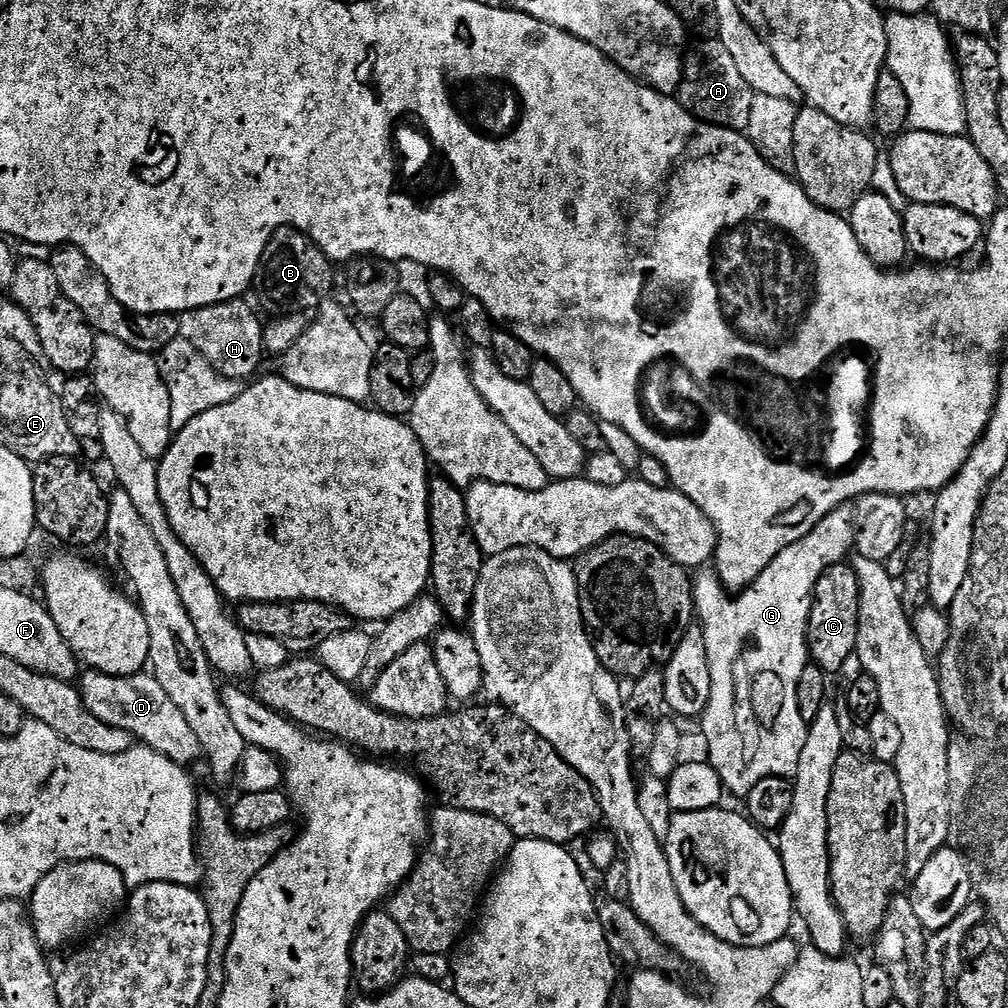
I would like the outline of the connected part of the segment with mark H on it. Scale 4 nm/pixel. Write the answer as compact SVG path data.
M230 298L221 304L179 313L181 337L190 342L190 346L194 346L194 350L198 350L218 374L241 382L255 377L261 371L260 363L266 360L264 324L246 301L244 298Z

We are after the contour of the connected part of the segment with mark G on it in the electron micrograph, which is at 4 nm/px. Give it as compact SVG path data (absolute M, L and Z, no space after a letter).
M851 503L836 508L806 538L794 542L794 546L786 546L766 570L750 587L743 592L733 595L724 587L720 577L712 570L700 570L695 573L692 585L692 598L694 601L694 612L698 617L699 627L704 630L704 641L706 642L706 658L710 662L710 686L740 686L746 684L746 688L752 686L756 680L758 668L764 672L774 672L774 688L776 688L776 702L774 710L762 710L762 732L748 730L752 724L746 722L746 738L740 736L736 724L726 724L726 722L736 722L732 718L740 714L732 714L736 710L726 710L734 708L728 704L728 698L740 698L740 696L728 696L728 694L710 694L710 702L706 706L702 717L702 730L706 734L706 742L710 742L710 754L708 762L712 764L714 770L721 776L725 789L729 793L747 798L750 790L762 782L762 778L771 776L783 776L785 778L795 777L800 759L802 758L802 746L806 746L806 734L808 724L802 722L802 714L798 714L798 678L802 678L802 670L810 663L808 655L808 619L812 609L812 595L816 589L818 578L830 566L845 563L849 559L848 551L851 553L856 546L856 528L852 524L856 517L855 507Z

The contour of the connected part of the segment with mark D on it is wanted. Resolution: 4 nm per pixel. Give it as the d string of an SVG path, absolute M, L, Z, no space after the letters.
M95 670L85 673L79 677L78 687L82 702L86 702L86 710L90 710L94 718L106 722L111 728L126 730L144 748L158 750L158 754L170 758L175 764L192 766L196 759L201 759L202 749L194 730L190 730L190 722L186 722L182 710L170 702L170 694L162 690L155 676L111 676Z

